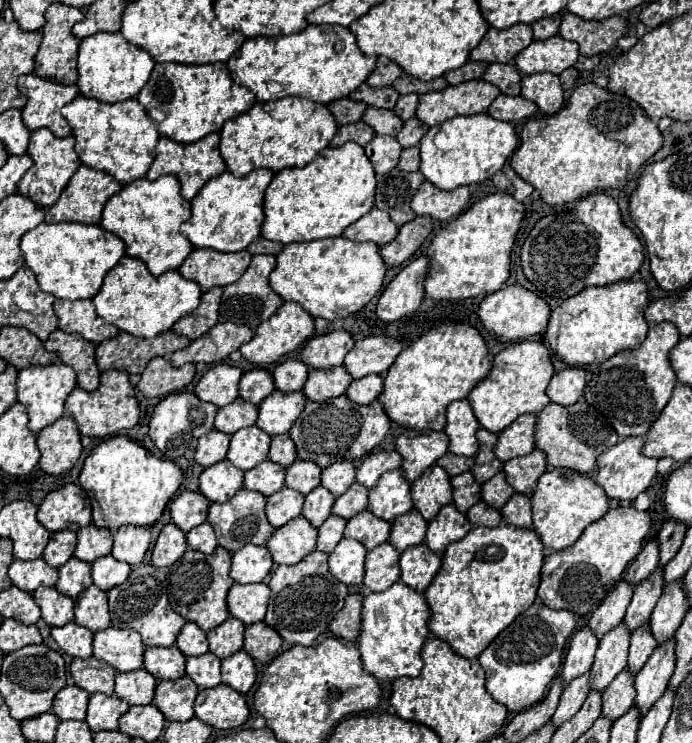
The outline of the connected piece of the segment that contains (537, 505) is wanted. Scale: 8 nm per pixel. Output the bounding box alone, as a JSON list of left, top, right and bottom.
[530,468,608,550]

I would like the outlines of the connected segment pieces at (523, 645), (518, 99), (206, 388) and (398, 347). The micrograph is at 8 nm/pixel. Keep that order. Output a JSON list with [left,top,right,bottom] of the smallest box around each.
[[478,598,576,712],[488,94,538,122],[194,364,242,408],[344,336,402,380]]

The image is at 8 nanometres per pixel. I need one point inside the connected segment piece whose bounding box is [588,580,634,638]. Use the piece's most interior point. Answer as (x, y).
(610, 613)

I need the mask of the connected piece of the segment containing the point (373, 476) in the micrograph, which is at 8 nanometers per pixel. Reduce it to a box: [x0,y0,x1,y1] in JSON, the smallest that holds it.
[356,450,402,488]

